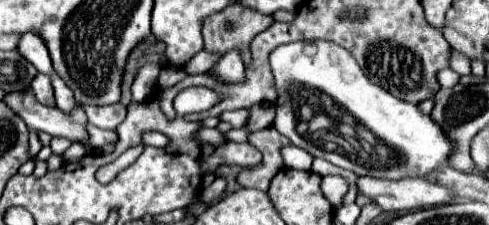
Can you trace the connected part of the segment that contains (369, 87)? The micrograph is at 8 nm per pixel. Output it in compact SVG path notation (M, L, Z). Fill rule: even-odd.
M325 40L289 42L269 54L269 66L279 94L275 100L277 116L273 126L281 134L289 134L289 140L295 146L307 150L315 158L329 160L357 176L399 180L407 176L425 176L445 164L453 152L453 144L431 116L423 116L415 104L407 104L375 86L361 72L355 58L337 44ZM311 94L325 94L343 110L345 120L353 126L353 138L337 128L319 132L307 130L307 122L299 120L299 110Z

